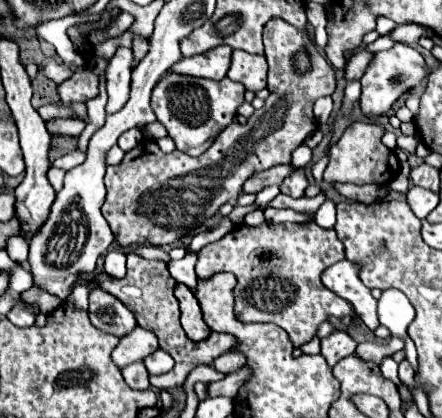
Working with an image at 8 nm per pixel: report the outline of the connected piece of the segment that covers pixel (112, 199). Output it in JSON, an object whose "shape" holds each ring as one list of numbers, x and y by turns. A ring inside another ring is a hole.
{"shape":[[271,18,265,24,263,32,263,44,265,44,265,58,269,64,269,92,271,96,265,100,265,106,261,110,255,110,249,118,247,126,227,126,219,132,215,142,209,150,205,150,201,156,193,158,181,150,173,150,171,154,163,154,155,140,141,140,133,150,125,152,121,164,109,166,105,174,105,186,107,186,107,222,111,222,111,230,115,234,115,240,121,248,129,248,133,244,175,244,181,238,189,236,191,230,199,228,203,222,213,218,219,208,227,202,235,202,239,194,243,192,243,184,247,178,253,176,253,172,263,172,279,164,291,164,291,152,319,126,319,122,313,116,313,104,319,96,331,96,335,90,335,70,329,66,325,58,321,58,313,46,309,32,299,32,295,26,285,22,283,18],[309,46,313,68,307,76,295,76,291,68,291,56,299,48]]}

